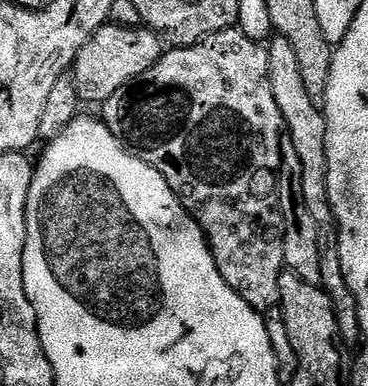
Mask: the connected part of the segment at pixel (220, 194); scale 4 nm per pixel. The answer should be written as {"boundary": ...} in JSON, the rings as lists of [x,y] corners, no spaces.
{"boundary":[[[238,29],[222,31],[200,43],[192,43],[189,47],[175,47],[164,53],[153,65],[153,69],[145,69],[141,77],[121,85],[117,93],[113,93],[101,105],[103,124],[117,137],[119,142],[131,154],[141,161],[145,161],[157,173],[165,177],[165,181],[173,189],[173,193],[181,202],[183,208],[199,222],[199,228],[207,237],[207,244],[211,246],[213,261],[221,273],[221,277],[243,298],[243,300],[260,313],[266,313],[273,307],[279,306],[279,278],[284,273],[283,266],[283,218],[279,212],[279,162],[281,161],[281,145],[285,138],[283,118],[277,109],[277,100],[273,97],[273,85],[269,81],[269,57],[267,47],[262,42],[245,37]]]}

